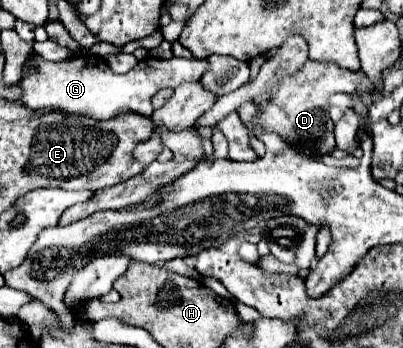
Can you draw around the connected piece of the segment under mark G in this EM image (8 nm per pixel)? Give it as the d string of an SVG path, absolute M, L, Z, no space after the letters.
M34 53L34 55L28 55L28 59L24 61L24 67L22 67L22 79L18 83L22 89L22 95L18 97L18 103L22 103L24 107L30 107L32 111L50 109L50 111L84 115L84 117L92 117L92 119L110 119L122 111L134 111L134 113L150 117L154 111L150 99L154 97L156 91L160 91L164 87L176 87L184 81L198 81L202 77L202 73L206 71L206 67L208 67L208 61L204 61L204 59L200 61L200 59L172 57L172 59L164 61L164 59L156 59L156 57L146 57L146 59L138 61L138 65L132 71L128 71L124 75L116 75L106 67L106 61L96 55L78 55L78 57L64 59L64 61L48 61L42 55Z

